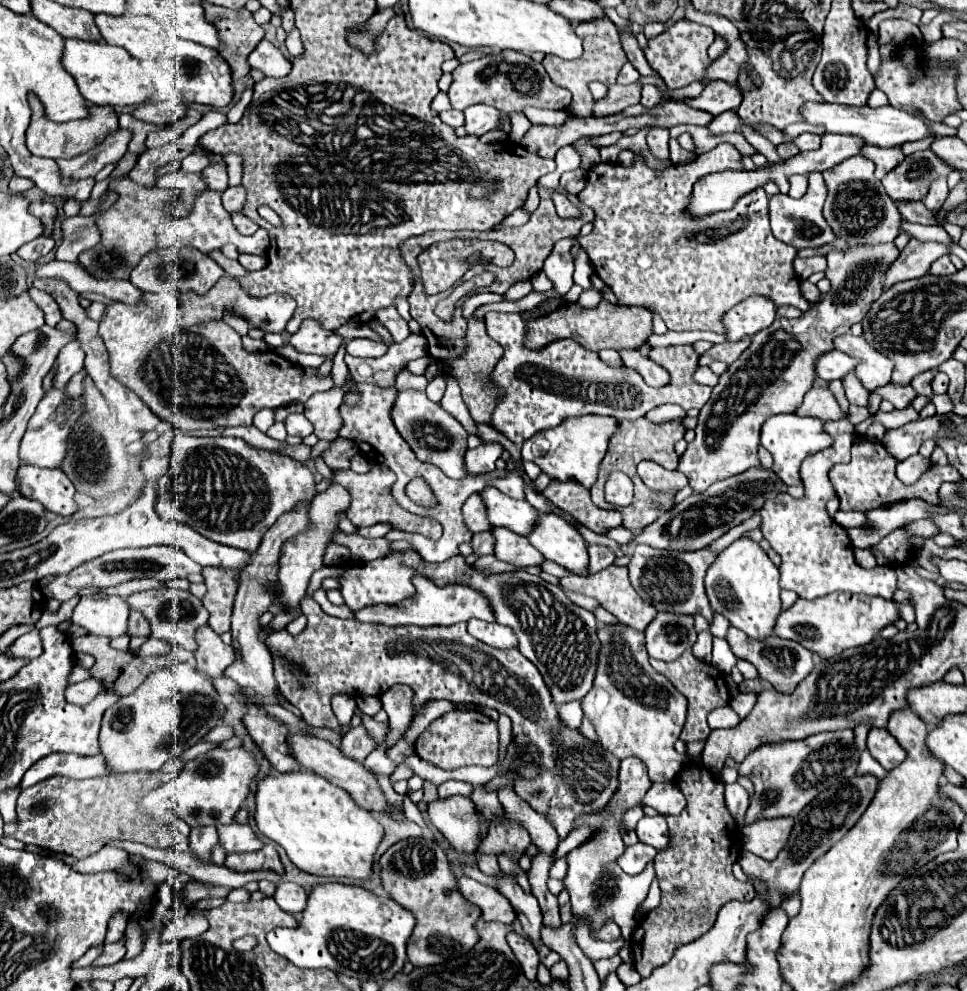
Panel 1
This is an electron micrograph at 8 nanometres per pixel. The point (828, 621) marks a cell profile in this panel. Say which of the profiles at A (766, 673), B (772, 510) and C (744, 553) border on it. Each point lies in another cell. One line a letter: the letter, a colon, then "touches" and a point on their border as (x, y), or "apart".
A: touches (797, 642)
B: touches (847, 592)
C: touches (775, 621)

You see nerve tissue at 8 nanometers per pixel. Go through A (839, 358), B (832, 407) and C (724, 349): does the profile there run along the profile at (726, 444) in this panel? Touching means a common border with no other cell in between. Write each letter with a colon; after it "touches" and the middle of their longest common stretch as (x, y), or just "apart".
A: touches (816, 358)
B: touches (803, 397)
C: touches (742, 352)

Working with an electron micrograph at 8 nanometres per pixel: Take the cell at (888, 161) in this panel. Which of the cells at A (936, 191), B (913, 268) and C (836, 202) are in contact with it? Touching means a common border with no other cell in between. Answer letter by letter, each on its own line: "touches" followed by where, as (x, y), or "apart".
A: apart
B: apart
C: touches (872, 163)

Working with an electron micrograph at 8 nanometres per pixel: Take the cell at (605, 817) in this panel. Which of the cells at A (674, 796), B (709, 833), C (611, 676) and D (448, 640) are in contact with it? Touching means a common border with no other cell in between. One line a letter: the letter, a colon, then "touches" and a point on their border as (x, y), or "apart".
A: touches (647, 793)
B: touches (634, 932)
C: touches (637, 759)
D: touches (604, 802)

